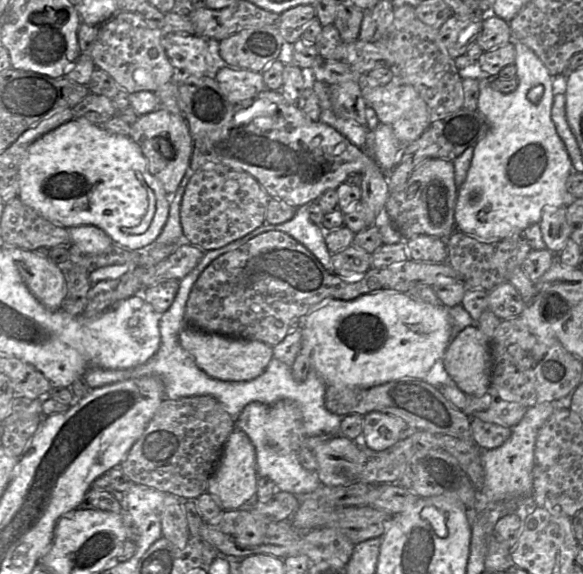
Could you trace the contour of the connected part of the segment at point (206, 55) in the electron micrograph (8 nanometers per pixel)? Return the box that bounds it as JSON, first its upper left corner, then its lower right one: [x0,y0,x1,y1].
[162,32,228,78]

